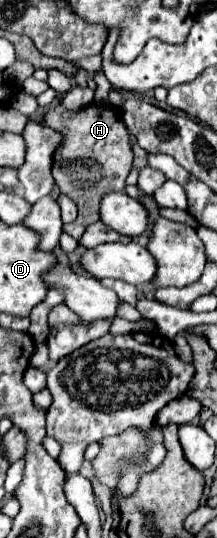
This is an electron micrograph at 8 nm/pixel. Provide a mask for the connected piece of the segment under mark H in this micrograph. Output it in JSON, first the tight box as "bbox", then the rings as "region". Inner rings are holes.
{"bbox":[43,104,133,240],"region":[[[91,104],[83,112],[65,110],[61,106],[51,108],[43,114],[43,126],[59,132],[63,140],[53,152],[53,178],[63,194],[67,194],[79,208],[75,222],[65,224],[63,228],[79,240],[79,234],[93,222],[99,220],[99,202],[109,192],[123,192],[125,178],[133,168],[133,152],[129,146],[129,132],[113,106]]]}

